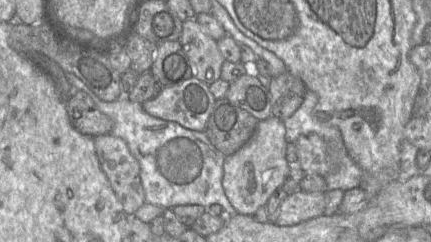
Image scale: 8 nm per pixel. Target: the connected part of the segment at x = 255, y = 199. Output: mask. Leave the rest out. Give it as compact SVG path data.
M275 116L260 120L250 140L237 152L226 156L223 164L222 185L229 202L242 215L253 215L269 197L281 188L289 169L286 161L284 122Z

